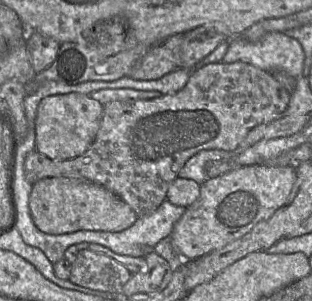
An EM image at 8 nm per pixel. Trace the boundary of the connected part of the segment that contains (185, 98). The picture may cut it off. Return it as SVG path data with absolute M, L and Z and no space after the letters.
M215 62L196 66L187 84L177 93L149 100L118 100L107 104L97 135L86 152L64 161L52 161L36 150L24 163L25 177L30 184L52 177L84 179L111 191L126 202L138 217L147 216L166 200L170 184L185 163L204 150L234 152L255 127L279 118L287 109L290 93L271 75L251 64Z

